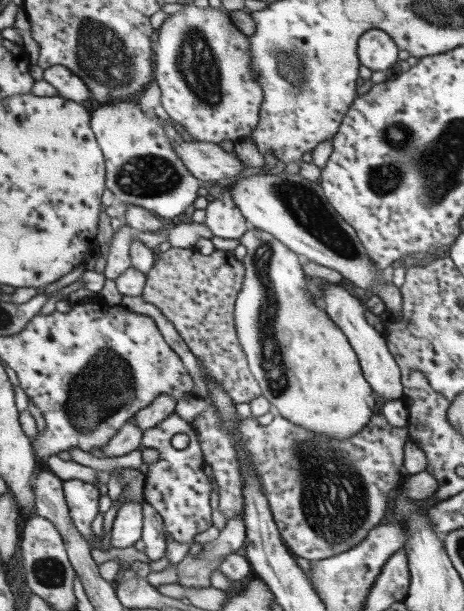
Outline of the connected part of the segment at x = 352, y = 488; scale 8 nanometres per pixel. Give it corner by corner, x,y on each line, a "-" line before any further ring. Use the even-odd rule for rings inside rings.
275,408
272,421
267,425
255,424
254,417
237,421
236,429
248,452
250,464
256,468
264,494
270,502
270,510
278,524
278,530
291,552
310,562
332,558
357,547
372,528
380,525
382,516
388,518
390,502
396,496
404,470
404,448
410,439
408,426
398,428
390,424
384,413
373,416
365,430
348,440
328,438
326,434
310,432
284,418

